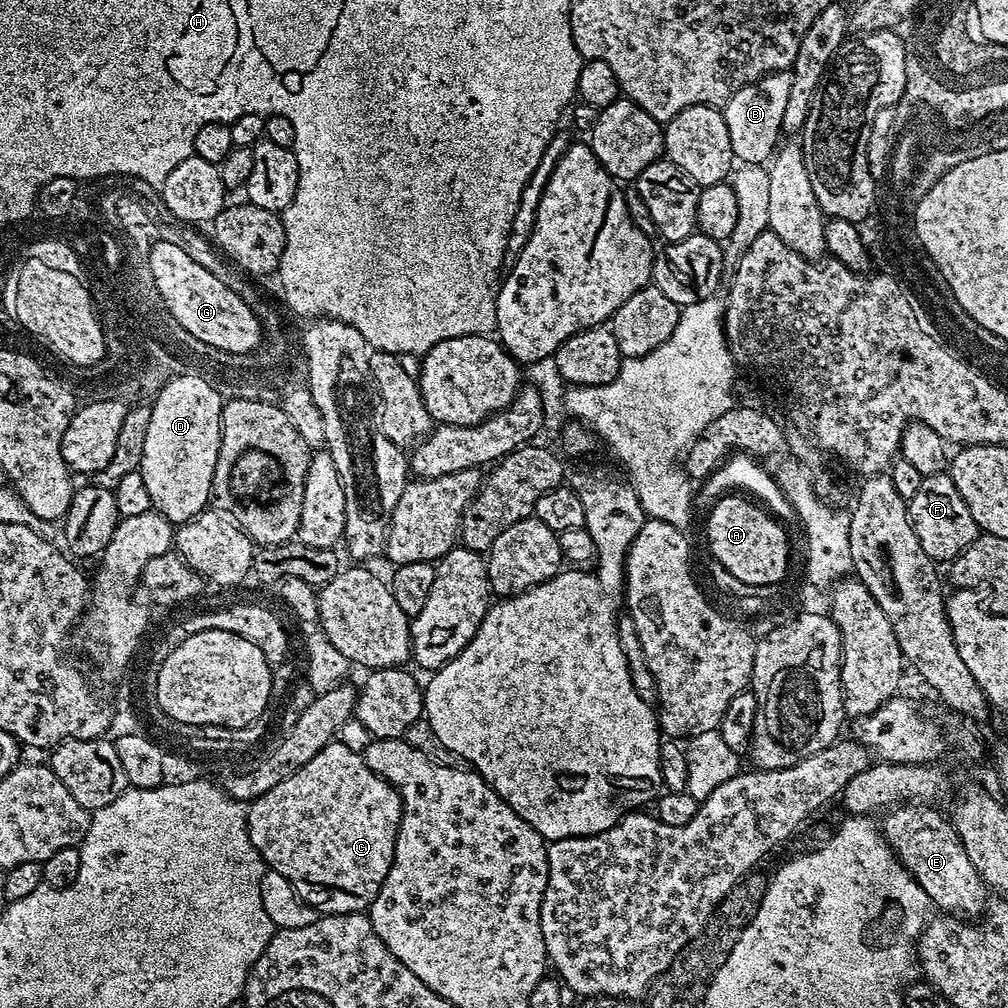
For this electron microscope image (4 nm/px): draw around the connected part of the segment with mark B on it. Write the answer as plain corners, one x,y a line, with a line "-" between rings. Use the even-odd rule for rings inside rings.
791,71
772,72
740,88
722,105
726,130
730,130
732,154
741,165
771,161
777,147
776,139
782,136
782,118
786,114
786,101
790,98
791,81

